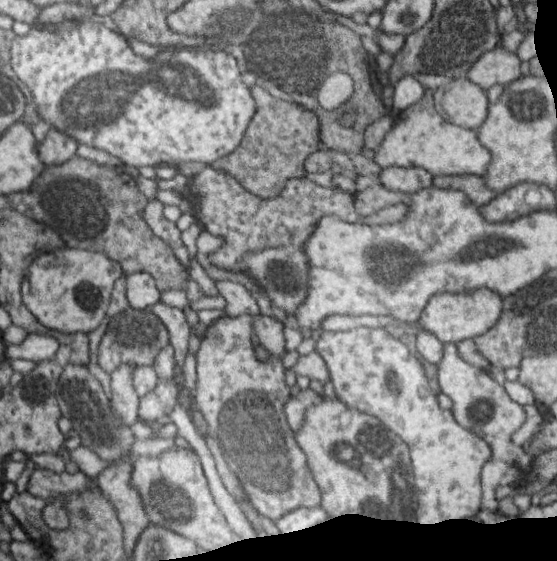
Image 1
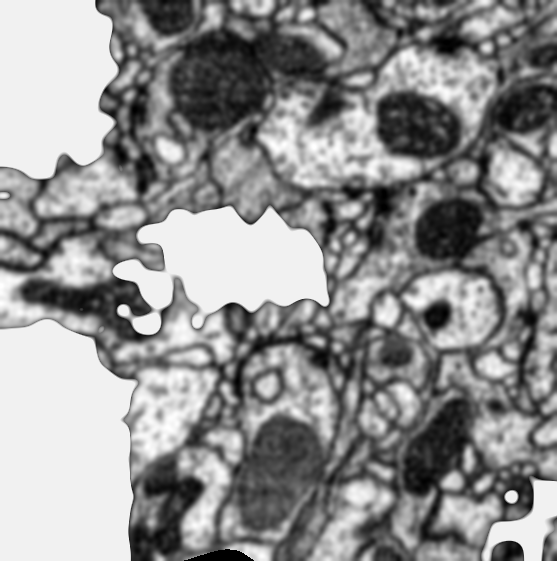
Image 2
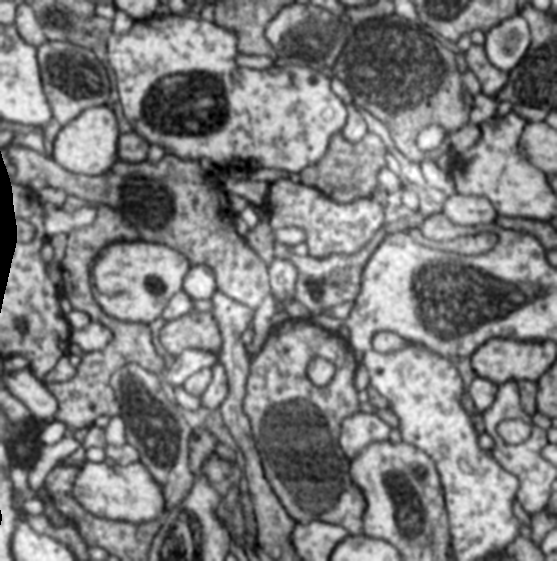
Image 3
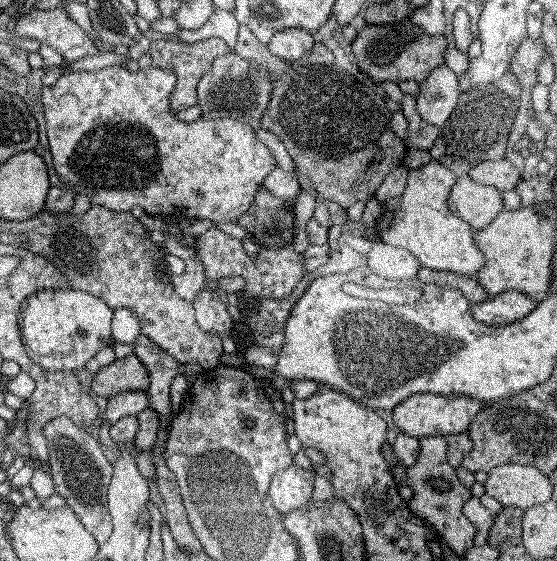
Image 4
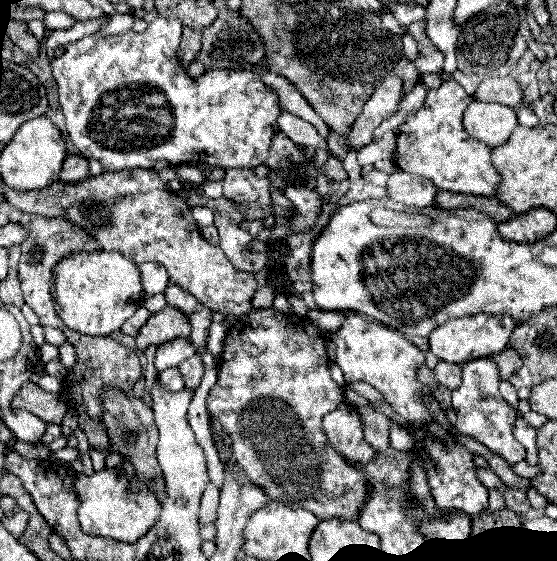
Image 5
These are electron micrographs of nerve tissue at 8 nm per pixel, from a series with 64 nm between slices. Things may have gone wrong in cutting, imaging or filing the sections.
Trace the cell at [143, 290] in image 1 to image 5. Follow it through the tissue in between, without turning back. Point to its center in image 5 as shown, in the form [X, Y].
[155, 280]

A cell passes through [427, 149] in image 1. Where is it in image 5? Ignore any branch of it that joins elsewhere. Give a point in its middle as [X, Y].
[432, 143]

